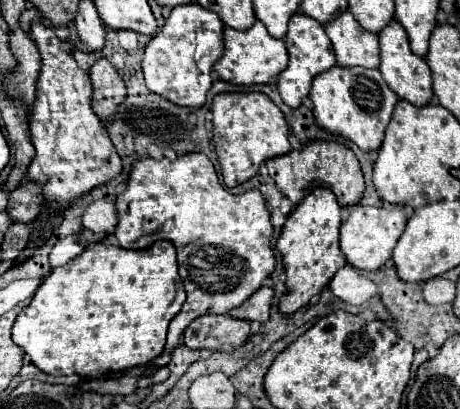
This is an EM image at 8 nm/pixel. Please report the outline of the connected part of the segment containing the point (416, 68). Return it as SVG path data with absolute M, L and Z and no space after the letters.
M391 21L383 29L383 33L379 33L379 43L381 43L381 65L379 65L379 71L381 71L383 79L387 81L387 85L391 87L391 91L397 93L401 99L407 99L411 105L425 107L431 101L431 97L433 97L431 71L429 71L427 61L423 57L417 57L411 51L405 29L397 21Z

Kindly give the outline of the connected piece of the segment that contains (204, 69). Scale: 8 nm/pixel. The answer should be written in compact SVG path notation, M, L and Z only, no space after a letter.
M191 5L173 7L163 29L149 41L143 51L141 69L147 89L175 105L199 109L213 83L213 63L223 55L223 21L213 11Z

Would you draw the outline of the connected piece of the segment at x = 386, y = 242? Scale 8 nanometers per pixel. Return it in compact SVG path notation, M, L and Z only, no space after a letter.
M383 203L383 207L355 205L351 207L351 211L355 213L349 213L349 219L341 225L341 239L339 239L341 253L345 255L347 265L363 271L377 271L393 255L393 247L399 241L407 223L405 211L401 205L389 205L389 203Z

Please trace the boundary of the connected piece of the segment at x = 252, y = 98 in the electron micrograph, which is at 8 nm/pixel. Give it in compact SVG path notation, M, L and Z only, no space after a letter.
M221 93L213 99L213 141L227 187L237 187L259 173L261 163L291 151L289 125L279 107L263 93Z

